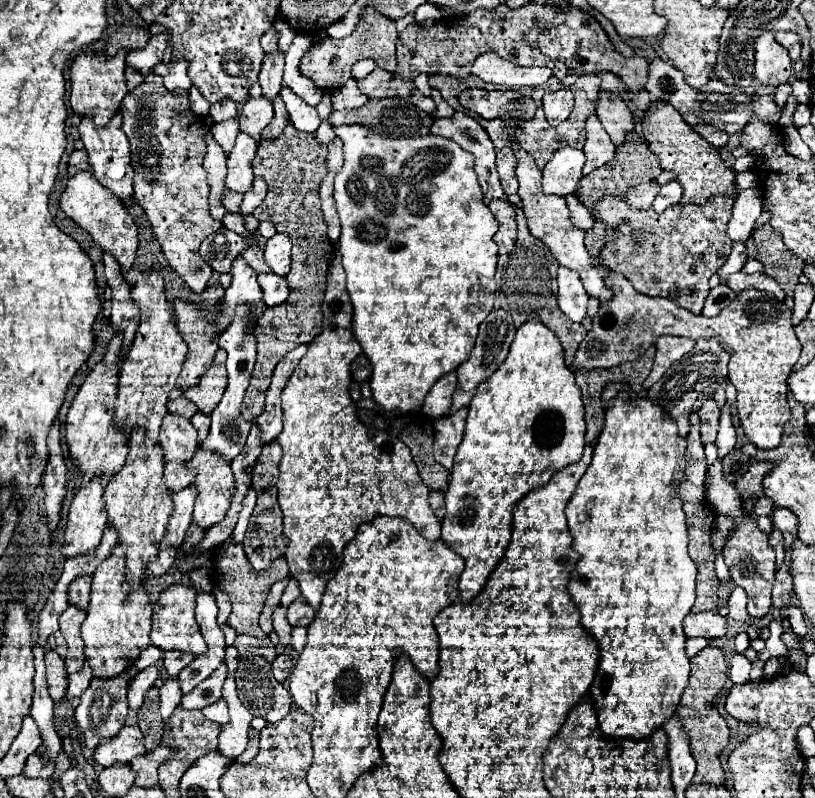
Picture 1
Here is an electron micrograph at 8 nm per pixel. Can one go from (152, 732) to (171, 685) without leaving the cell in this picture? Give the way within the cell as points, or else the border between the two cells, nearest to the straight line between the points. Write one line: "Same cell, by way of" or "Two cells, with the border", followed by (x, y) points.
Two cells, with the border (159, 684), (159, 695), (161, 702), (160, 712), (162, 718), (165, 719), (166, 724)

